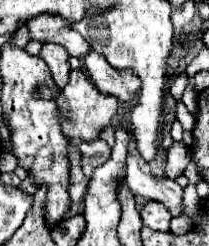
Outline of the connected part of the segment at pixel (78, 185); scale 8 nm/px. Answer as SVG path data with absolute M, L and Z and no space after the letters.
M70 138L68 140L68 150L70 150L70 198L72 198L72 210L69 210L67 218L75 216L80 212L80 202L86 194L88 188L88 178L82 176L80 172L80 150L72 146Z

